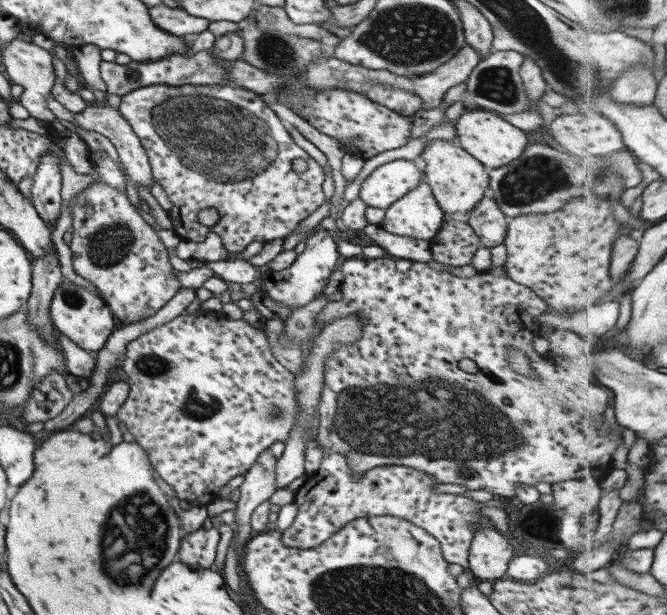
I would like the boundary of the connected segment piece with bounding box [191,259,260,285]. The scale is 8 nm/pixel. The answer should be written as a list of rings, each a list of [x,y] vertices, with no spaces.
[[[248,259],[226,260],[218,262],[198,262],[191,261],[191,267],[196,268],[200,265],[208,265],[216,277],[225,280],[227,283],[236,282],[236,284],[257,283],[257,270]]]

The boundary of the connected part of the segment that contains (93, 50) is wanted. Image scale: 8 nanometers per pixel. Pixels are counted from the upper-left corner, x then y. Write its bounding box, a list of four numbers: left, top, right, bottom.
[73,44,107,92]

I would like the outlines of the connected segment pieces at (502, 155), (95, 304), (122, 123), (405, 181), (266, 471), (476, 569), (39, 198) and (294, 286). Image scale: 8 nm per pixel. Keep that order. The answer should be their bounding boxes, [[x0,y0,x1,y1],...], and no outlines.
[[455,108,529,168],[50,278,117,356],[74,94,153,190],[358,159,423,210],[235,450,277,564],[469,519,514,581],[31,151,62,228],[260,225,340,310]]

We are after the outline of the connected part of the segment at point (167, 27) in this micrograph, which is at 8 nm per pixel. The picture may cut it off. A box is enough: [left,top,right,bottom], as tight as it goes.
[150,3,209,36]

